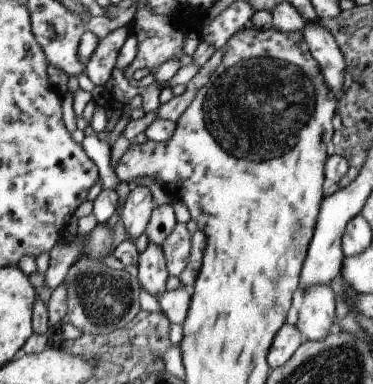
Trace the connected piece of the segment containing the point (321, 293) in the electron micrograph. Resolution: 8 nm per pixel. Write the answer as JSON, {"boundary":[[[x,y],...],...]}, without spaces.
{"boundary":[[[310,286],[302,294],[302,305],[296,326],[304,339],[320,342],[336,328],[336,300],[330,286]]]}

